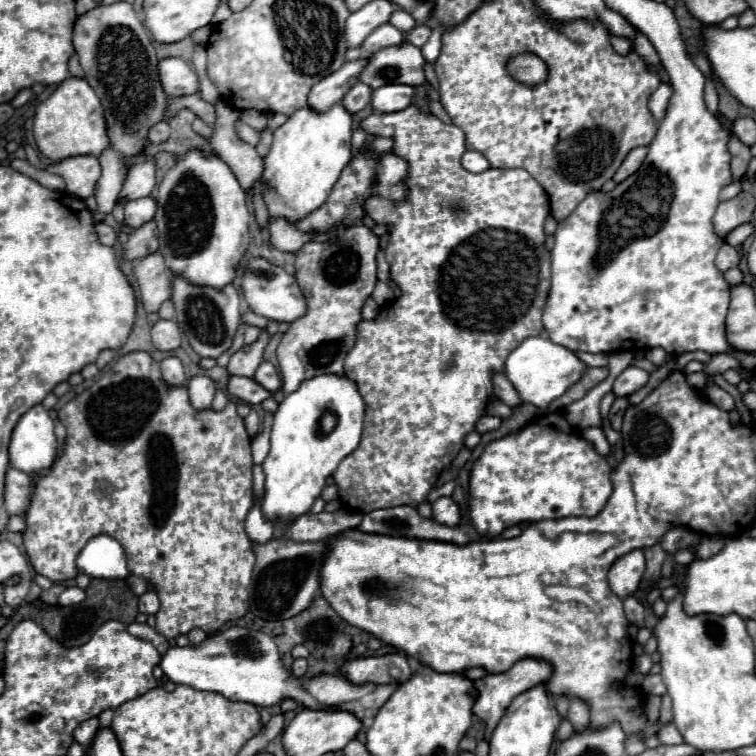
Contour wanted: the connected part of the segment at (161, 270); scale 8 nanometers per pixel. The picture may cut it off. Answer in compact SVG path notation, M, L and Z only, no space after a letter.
M153 253L145 259L137 259L133 267L135 279L139 283L141 291L141 303L147 313L155 313L163 301L169 299L169 279L171 271L165 267L163 257L159 253Z

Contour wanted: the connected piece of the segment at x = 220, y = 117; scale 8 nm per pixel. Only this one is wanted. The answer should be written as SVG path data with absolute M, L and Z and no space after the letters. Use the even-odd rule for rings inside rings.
M223 101L217 103L217 123L213 135L209 139L213 151L229 163L231 171L237 175L241 187L249 193L255 181L263 175L263 159L257 155L255 147L241 141L235 133L235 121L239 119L239 111Z

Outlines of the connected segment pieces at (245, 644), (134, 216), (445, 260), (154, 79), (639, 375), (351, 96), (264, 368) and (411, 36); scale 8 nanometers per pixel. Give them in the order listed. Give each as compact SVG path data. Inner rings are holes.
M231 627L227 631L219 631L217 635L209 635L199 647L171 647L163 657L159 667L163 673L177 685L189 685L199 691L217 691L233 701L245 701L259 707L269 707L279 703L281 699L295 699L311 709L325 711L351 711L363 721L363 729L357 739L363 743L365 733L373 723L373 717L381 709L381 705L389 699L389 695L397 689L397 685L353 685L341 675L319 675L311 679L293 677L285 671L283 661L279 657L277 645L263 631L253 631L245 627Z
M143 197L127 203L127 225L129 227L141 227L143 223L151 221L155 215L155 199Z
M409 105L403 111L395 113L373 113L367 119L361 121L361 129L379 137L393 137L395 145L393 151L409 161L409 179L407 187L411 189L407 199L401 203L389 203L385 199L367 199L365 211L371 219L389 223L391 237L389 245L385 249L385 257L391 265L391 279L399 285L403 295L383 307L373 321L361 321L359 323L359 335L353 351L345 359L345 373L357 381L359 391L365 399L367 411L365 411L365 425L363 425L363 439L359 447L347 455L337 471L333 473L335 485L339 487L339 499L345 505L351 505L363 513L383 509L383 507L397 507L397 505L419 505L421 501L427 499L427 493L435 485L439 473L451 465L451 461L457 457L459 449L465 447L465 437L475 431L475 421L479 421L483 415L487 415L487 403L495 399L493 395L493 375L501 373L505 367L505 359L509 353L521 345L527 337L541 335L543 323L543 307L547 301L547 291L549 291L549 281L551 281L551 261L549 261L549 251L545 249L545 231L543 223L549 213L549 199L545 195L545 189L525 171L525 169L487 169L483 173L469 173L461 165L461 157L467 151L465 147L465 133L457 125L445 125L439 121L435 115L425 115L421 113L415 105Z
M119 1L113 5L99 5L97 9L81 15L75 23L73 45L85 71L85 79L101 97L111 131L111 147L105 149L99 157L103 175L95 187L97 211L93 211L93 221L101 223L113 211L125 183L119 157L137 155L143 151L147 143L147 129L163 119L167 97L163 97L159 83L153 41L129 3Z
M627 367L613 383L615 397L629 397L649 381L649 373L639 367Z
M363 81L355 83L355 85L349 89L349 93L343 97L343 105L345 105L345 109L351 111L351 113L361 111L365 105L369 105L369 101L371 101L371 93L373 93L373 89L371 89L369 85L365 85Z
M263 361L263 363L259 365L259 369L257 369L257 373L255 373L253 379L255 379L259 385L263 385L265 389L273 391L273 393L283 387L283 381L281 381L279 371L277 371L271 363L267 363L267 361Z
M417 25L411 33L405 35L405 39L409 39L411 43L417 43L417 47L423 47L427 43L427 25Z

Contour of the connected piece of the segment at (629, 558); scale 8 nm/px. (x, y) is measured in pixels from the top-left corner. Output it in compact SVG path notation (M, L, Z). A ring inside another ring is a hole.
M641 549L631 551L613 563L609 571L609 587L619 599L625 599L639 589L643 573L645 573L643 551Z

